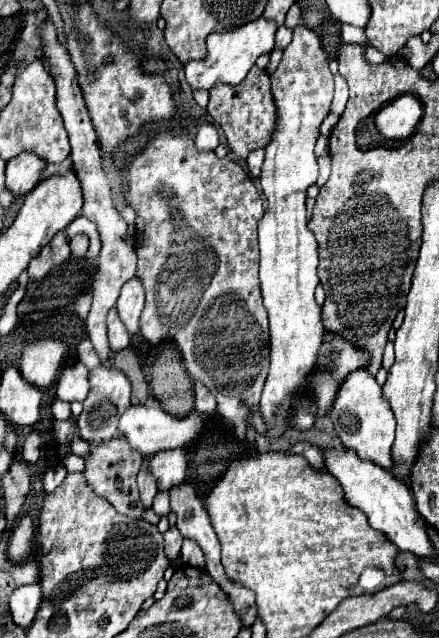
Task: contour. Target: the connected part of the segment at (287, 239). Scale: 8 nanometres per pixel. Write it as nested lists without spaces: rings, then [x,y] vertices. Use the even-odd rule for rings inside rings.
[[[297,25],[293,31],[293,41],[285,47],[283,59],[279,67],[271,73],[271,93],[277,105],[277,123],[271,135],[269,145],[265,147],[265,161],[261,167],[261,187],[269,201],[269,207],[259,221],[259,249],[261,249],[261,293],[263,303],[269,313],[269,329],[271,329],[271,371],[261,395],[261,415],[267,423],[273,423],[273,415],[277,411],[277,405],[287,399],[289,393],[295,393],[295,403],[291,411],[291,427],[293,429],[311,429],[315,423],[315,403],[301,395],[303,381],[309,375],[309,369],[313,367],[313,361],[317,361],[317,351],[323,339],[323,323],[321,323],[321,307],[315,301],[315,287],[319,285],[317,277],[317,241],[313,233],[307,229],[307,189],[315,185],[319,177],[317,169],[317,157],[315,157],[315,143],[321,135],[319,127],[329,115],[331,99],[333,99],[333,75],[329,71],[327,55],[321,47],[321,39],[315,31],[307,29],[305,25]]]

